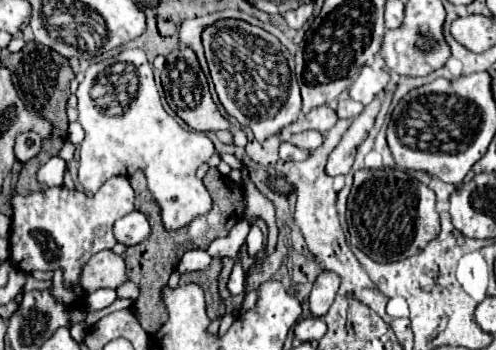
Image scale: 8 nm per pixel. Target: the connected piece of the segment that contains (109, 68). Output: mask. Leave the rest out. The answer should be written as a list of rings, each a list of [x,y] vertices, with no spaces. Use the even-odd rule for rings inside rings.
[[[124,49],[116,57],[88,67],[84,81],[76,91],[78,123],[86,131],[80,145],[78,181],[86,191],[96,193],[112,175],[130,177],[136,171],[144,171],[148,189],[160,205],[164,229],[178,231],[212,209],[212,197],[196,177],[196,169],[208,161],[216,149],[206,133],[186,131],[190,130],[188,125],[165,100],[160,75],[161,71],[154,69],[152,77],[152,67],[142,49]],[[120,93],[128,93],[130,97],[130,103],[126,105],[128,119],[120,119]]]

